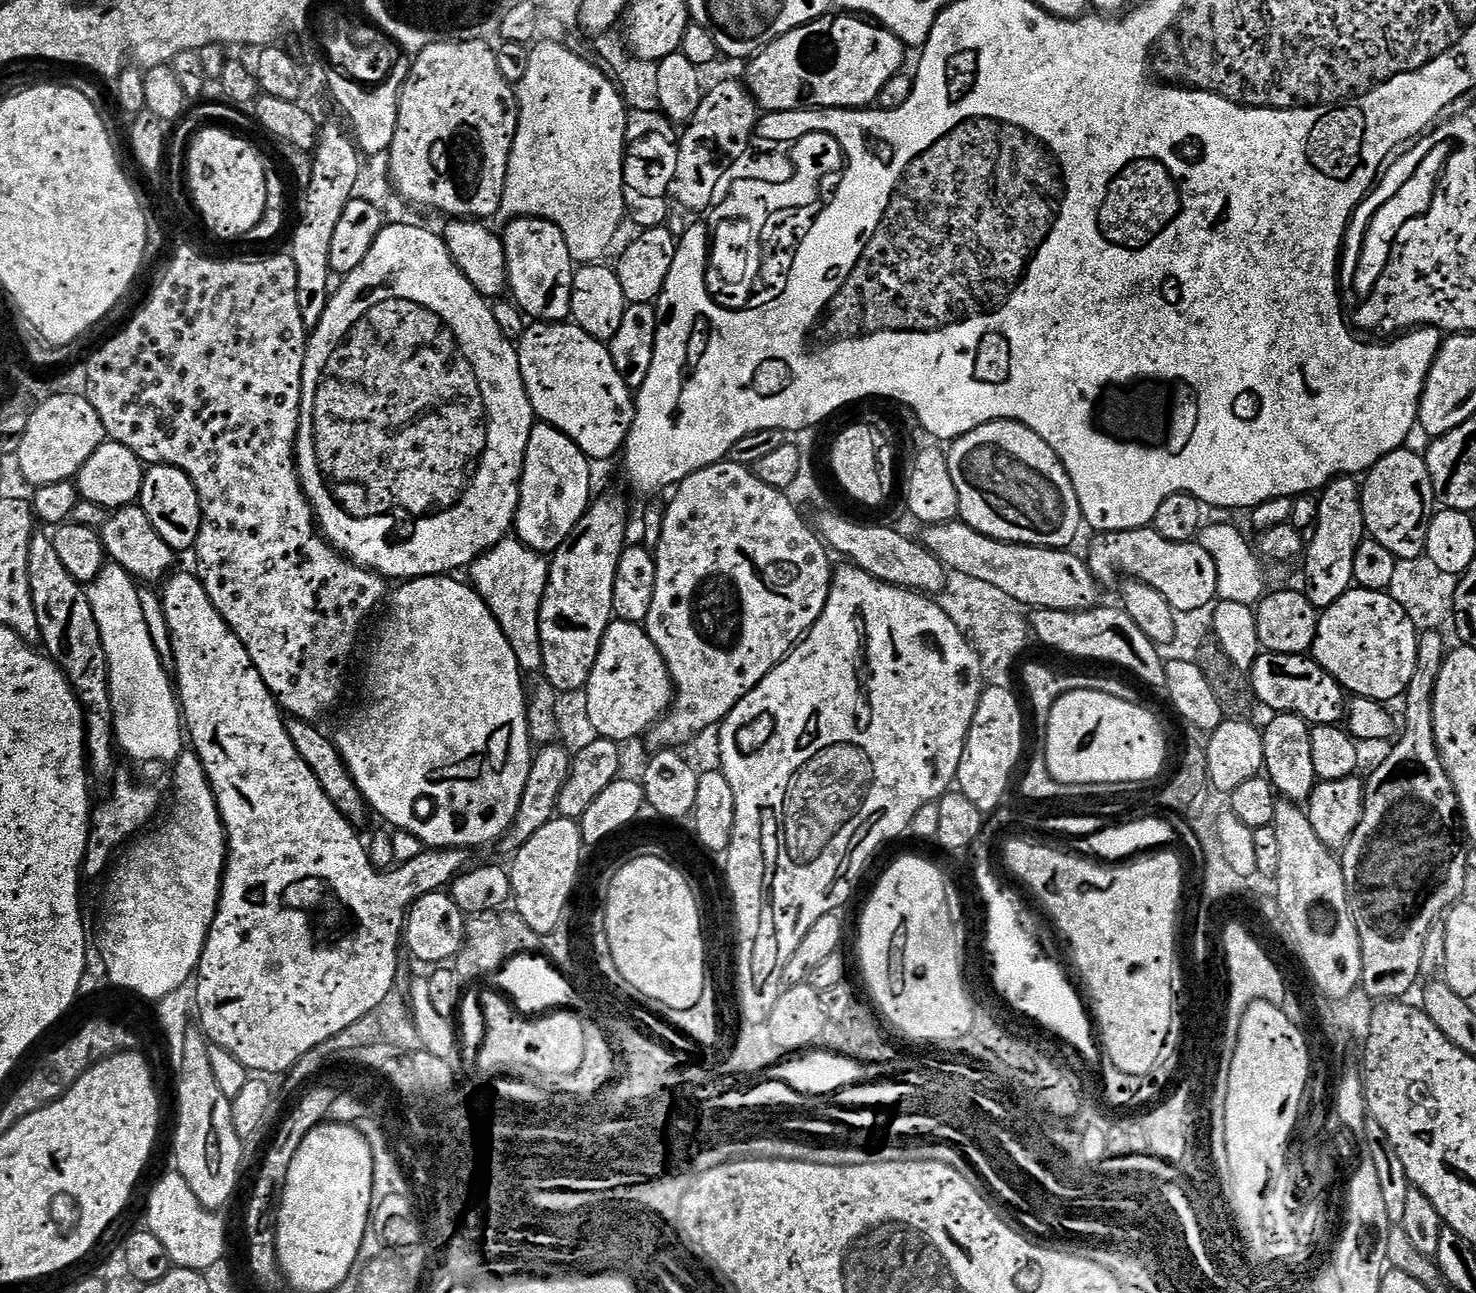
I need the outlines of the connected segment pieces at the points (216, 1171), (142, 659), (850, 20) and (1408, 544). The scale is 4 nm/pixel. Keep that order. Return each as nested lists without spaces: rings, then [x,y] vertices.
[[[189,1031],[184,1039],[182,1049],[184,1058],[180,1062],[180,1085],[176,1088],[180,1106],[180,1122],[176,1134],[179,1166],[177,1169],[186,1178],[187,1184],[194,1191],[195,1197],[202,1202],[204,1208],[207,1208],[208,1211],[218,1212],[231,1200],[240,1182],[245,1143],[235,1128],[233,1099],[222,1092],[222,1088],[214,1076],[209,1041],[203,1031],[195,1031]]]
[[[109,563],[100,571],[99,578],[92,581],[87,591],[108,659],[115,743],[119,751],[121,753],[124,751],[132,760],[149,760],[152,764],[171,765],[186,751],[186,725],[182,719],[182,709],[173,677],[160,661],[160,655],[154,646],[154,638],[150,638],[150,630],[146,628],[146,618],[142,615],[142,602],[138,598],[137,581],[126,569]]]
[[[829,14],[782,34],[747,61],[746,87],[765,113],[798,112],[818,108],[864,110],[876,104],[878,94],[890,78],[901,75],[906,45],[883,26],[852,14]]]
[[[1403,447],[1383,456],[1373,468],[1368,469],[1360,490],[1360,505],[1364,511],[1367,535],[1386,546],[1397,560],[1425,555],[1428,523],[1437,507],[1430,470],[1423,455],[1419,451],[1408,451],[1407,447]]]

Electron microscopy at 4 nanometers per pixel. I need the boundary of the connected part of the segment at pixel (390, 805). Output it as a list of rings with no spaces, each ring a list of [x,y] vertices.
[[[445,574],[442,576],[419,576],[416,580],[406,580],[399,585],[400,588],[391,593],[390,599],[387,601],[386,609],[388,608],[388,617],[384,620],[384,625],[380,628],[380,637],[376,640],[376,645],[372,648],[372,653],[368,656],[368,701],[360,708],[360,713],[357,716],[352,716],[348,720],[348,724],[344,724],[334,733],[334,741],[337,750],[340,752],[341,758],[344,760],[348,772],[352,775],[353,782],[357,784],[367,805],[371,811],[377,812],[384,820],[389,820],[393,824],[393,829],[401,832],[409,832],[418,837],[429,849],[435,850],[438,848],[467,848],[475,850],[475,848],[484,848],[487,844],[495,845],[497,842],[504,839],[505,834],[512,828],[512,823],[516,820],[518,810],[522,806],[522,794],[526,790],[526,778],[530,778],[530,770],[532,769],[532,761],[534,759],[534,745],[532,736],[528,733],[528,702],[529,697],[524,696],[524,679],[525,673],[521,671],[519,660],[515,657],[514,646],[507,640],[506,634],[503,633],[503,628],[498,621],[495,620],[494,614],[488,609],[487,602],[480,597],[479,593],[471,583],[456,580],[455,575]]]

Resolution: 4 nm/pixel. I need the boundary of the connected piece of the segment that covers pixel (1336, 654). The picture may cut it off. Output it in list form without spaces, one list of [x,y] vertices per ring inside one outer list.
[[[1354,586],[1319,615],[1310,654],[1347,693],[1390,704],[1407,692],[1417,669],[1419,633],[1406,610],[1387,591]]]

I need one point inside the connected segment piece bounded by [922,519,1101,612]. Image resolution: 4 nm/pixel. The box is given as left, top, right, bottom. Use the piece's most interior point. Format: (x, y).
(1052, 578)

